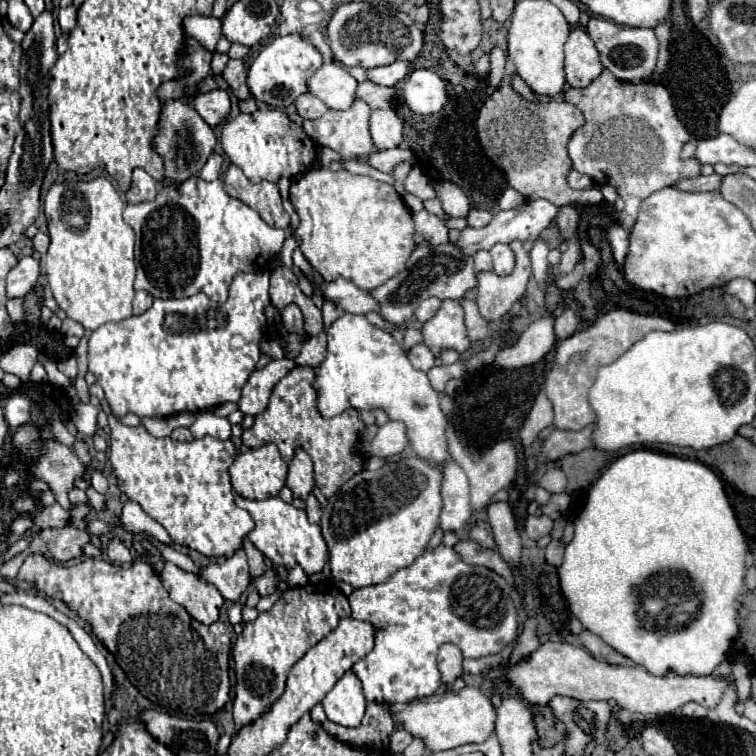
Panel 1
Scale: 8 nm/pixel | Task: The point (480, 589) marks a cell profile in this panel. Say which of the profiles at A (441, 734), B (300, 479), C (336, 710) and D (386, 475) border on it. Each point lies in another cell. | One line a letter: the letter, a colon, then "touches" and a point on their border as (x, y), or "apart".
A: touches (411, 699)
B: apart
C: touches (360, 685)
D: touches (393, 573)

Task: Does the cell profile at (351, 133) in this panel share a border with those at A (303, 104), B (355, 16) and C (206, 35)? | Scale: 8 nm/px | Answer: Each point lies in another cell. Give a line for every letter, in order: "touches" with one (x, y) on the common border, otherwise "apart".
A: touches (317, 117)
B: apart
C: apart

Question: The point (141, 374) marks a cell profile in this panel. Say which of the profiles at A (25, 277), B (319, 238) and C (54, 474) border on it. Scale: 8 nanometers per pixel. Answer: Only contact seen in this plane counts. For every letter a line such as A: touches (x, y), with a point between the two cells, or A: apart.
A: apart
B: apart
C: apart

